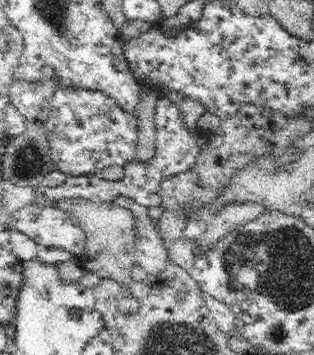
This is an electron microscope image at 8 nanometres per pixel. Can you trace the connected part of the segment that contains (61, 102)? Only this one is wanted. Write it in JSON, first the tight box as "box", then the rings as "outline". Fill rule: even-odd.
{"box":[45,87,138,176],"outline":[[[63,87],[55,91],[50,107],[45,126],[57,170],[91,176],[107,166],[124,167],[136,160],[138,119],[133,113],[125,113],[109,95],[93,89]]]}

